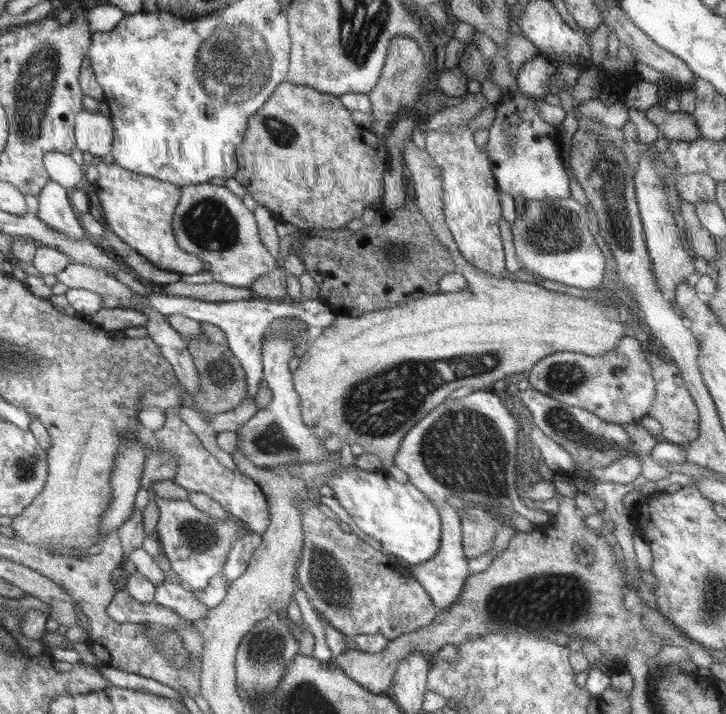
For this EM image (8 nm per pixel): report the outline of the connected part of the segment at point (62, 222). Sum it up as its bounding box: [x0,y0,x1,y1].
[37,181,85,239]

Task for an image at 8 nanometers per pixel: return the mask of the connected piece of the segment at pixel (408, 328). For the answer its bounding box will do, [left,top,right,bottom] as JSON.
[293,141,630,461]

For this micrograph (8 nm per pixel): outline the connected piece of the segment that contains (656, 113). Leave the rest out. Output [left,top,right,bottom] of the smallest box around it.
[644,105,700,142]

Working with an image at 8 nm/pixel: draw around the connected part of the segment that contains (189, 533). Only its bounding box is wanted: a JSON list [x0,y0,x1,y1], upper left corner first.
[154,495,236,592]

